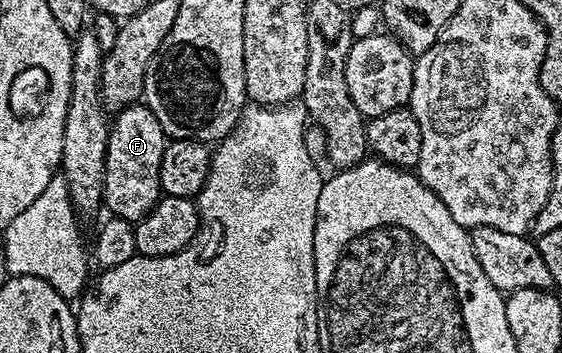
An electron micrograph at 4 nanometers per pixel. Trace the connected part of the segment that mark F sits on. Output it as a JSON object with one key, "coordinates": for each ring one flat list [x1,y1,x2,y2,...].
{"coordinates":[[135,103,129,105,126,109,117,110,115,119,112,121,112,128,110,130,110,142,108,143,108,151,106,152,106,174,104,175,104,187,102,188,102,200,104,202,105,208,110,208,109,212,113,216,124,219,125,221,133,221,135,223,142,221,148,214,153,211,156,207,159,198,163,196,163,191,161,189,160,183,160,163,164,156,165,147,168,142,166,132,160,127,160,119,156,119,156,115,152,115,152,111,144,103]]}

